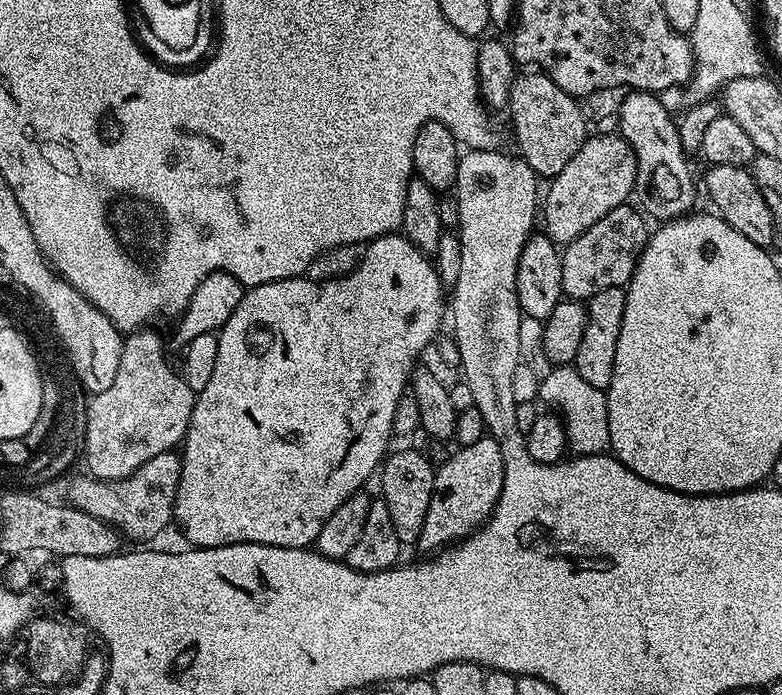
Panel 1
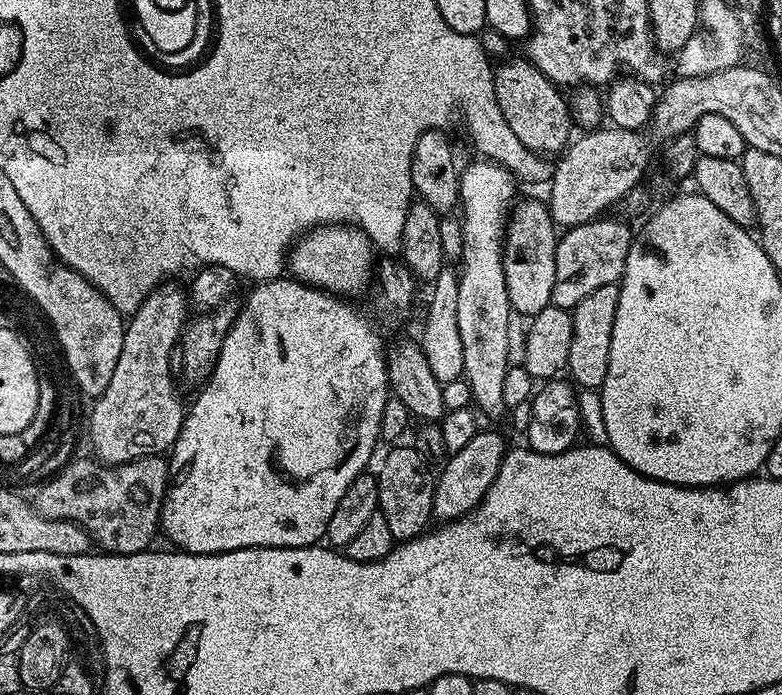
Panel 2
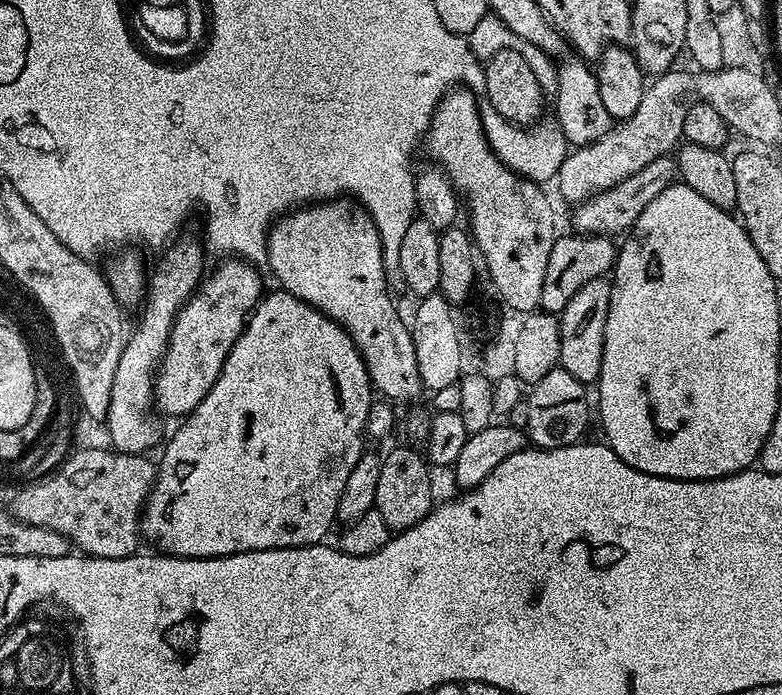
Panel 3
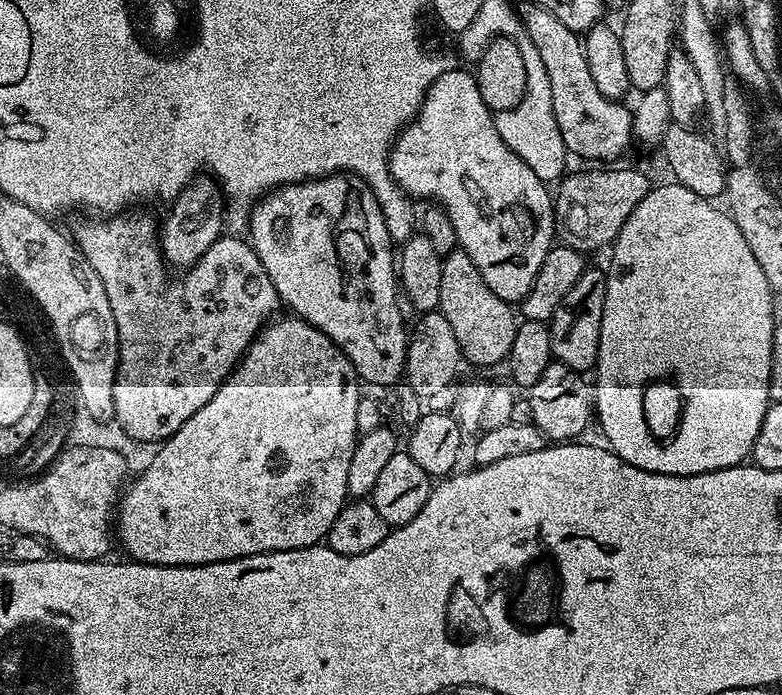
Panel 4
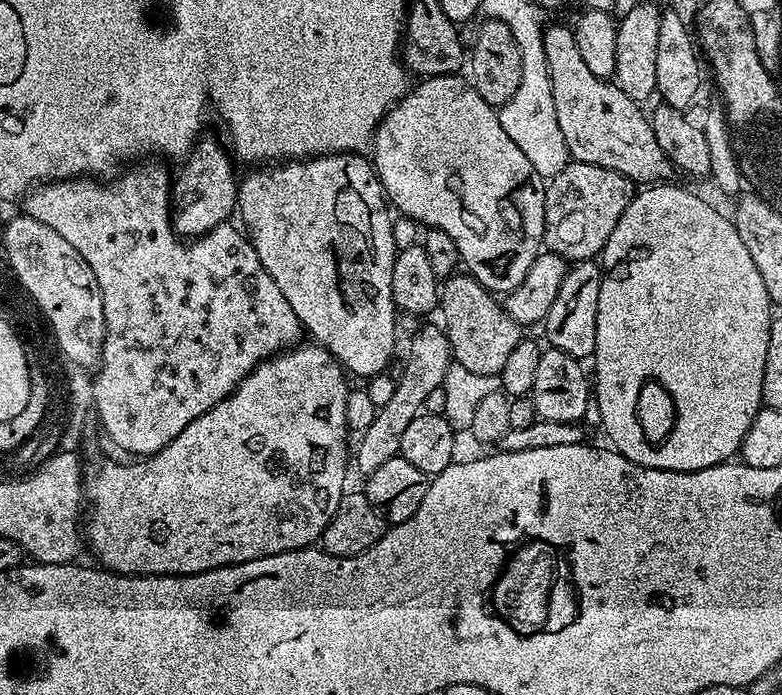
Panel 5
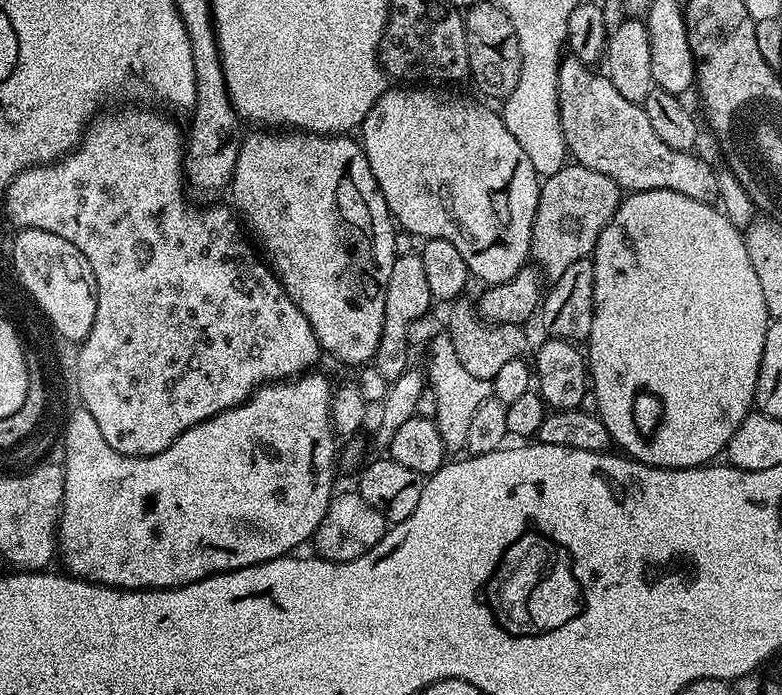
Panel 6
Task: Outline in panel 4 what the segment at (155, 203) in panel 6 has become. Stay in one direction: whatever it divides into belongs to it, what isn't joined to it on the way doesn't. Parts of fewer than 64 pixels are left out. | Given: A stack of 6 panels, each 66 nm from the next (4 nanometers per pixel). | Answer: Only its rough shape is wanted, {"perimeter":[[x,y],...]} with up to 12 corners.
{"perimeter":[[157,221],[70,236],[118,328],[112,409],[170,439],[281,303],[247,239],[171,280]]}

